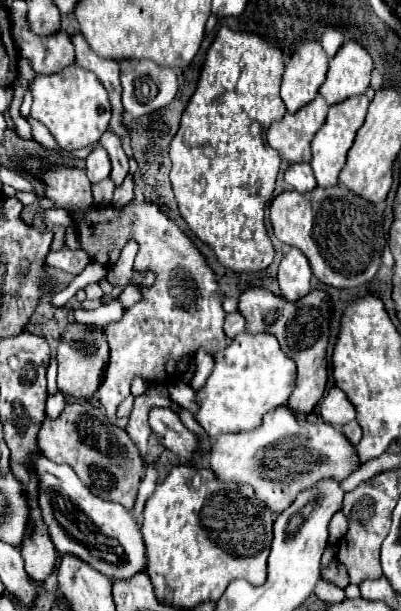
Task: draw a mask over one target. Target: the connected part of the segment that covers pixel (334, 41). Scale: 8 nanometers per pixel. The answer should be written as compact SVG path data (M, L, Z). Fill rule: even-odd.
M327 29L325 35L321 37L321 47L329 57L333 57L341 45L343 45L343 33L337 29Z

